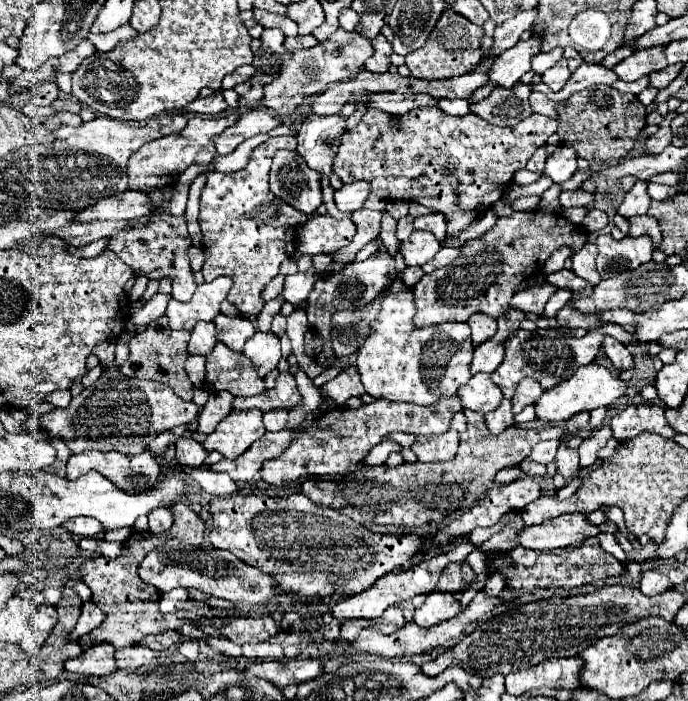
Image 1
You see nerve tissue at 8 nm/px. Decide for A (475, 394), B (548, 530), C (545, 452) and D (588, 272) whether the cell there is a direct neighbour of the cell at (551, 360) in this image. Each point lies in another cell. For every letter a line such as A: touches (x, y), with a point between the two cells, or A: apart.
A: touches (496, 384)
B: apart
C: apart
D: apart

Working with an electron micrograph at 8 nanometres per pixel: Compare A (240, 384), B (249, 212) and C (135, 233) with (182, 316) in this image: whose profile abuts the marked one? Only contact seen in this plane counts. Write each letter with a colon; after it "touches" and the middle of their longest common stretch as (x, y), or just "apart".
A: apart
B: touches (224, 275)
C: touches (188, 300)

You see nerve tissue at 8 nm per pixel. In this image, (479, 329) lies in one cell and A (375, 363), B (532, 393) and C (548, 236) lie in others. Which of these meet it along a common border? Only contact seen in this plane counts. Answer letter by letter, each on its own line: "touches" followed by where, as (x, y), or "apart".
A: touches (470, 333)
B: apart
C: touches (482, 313)

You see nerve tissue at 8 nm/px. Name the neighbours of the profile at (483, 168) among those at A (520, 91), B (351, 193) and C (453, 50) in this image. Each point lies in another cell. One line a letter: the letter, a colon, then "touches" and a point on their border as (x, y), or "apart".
A: touches (498, 124)
B: touches (361, 180)
C: apart

